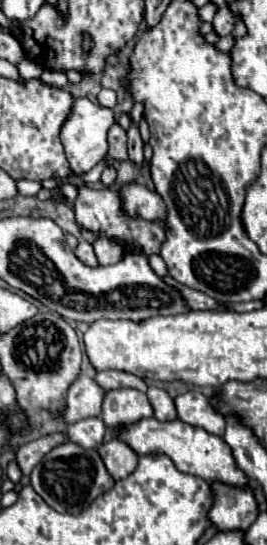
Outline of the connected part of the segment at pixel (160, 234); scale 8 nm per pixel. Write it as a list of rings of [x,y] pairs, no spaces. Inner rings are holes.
[[[78,185],[76,189],[78,189],[78,195],[74,201],[74,213],[76,213],[76,221],[80,227],[118,239],[124,245],[126,253],[140,251],[144,255],[152,255],[160,251],[164,243],[164,229],[158,223],[150,223],[146,219],[128,219],[126,215],[122,215],[122,201],[116,191],[110,191],[110,189],[94,191],[86,185]]]

